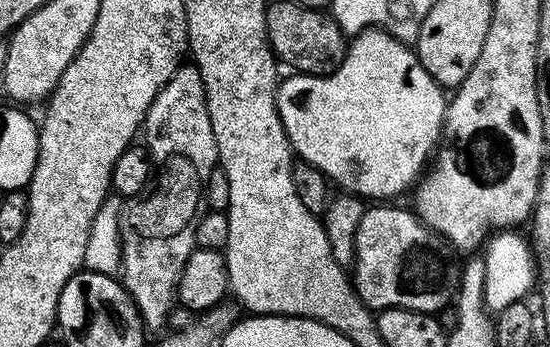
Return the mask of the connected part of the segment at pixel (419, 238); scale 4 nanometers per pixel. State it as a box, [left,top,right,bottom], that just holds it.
[352,203,460,314]

